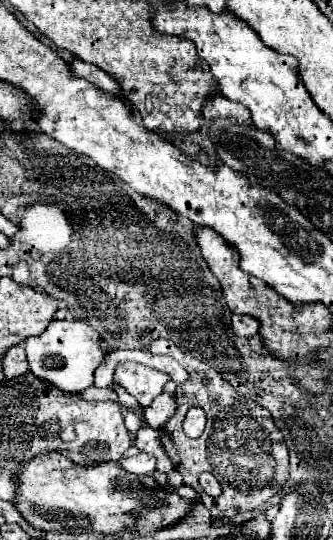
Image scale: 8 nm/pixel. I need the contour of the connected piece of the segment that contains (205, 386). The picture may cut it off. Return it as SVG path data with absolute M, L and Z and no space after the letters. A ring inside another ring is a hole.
M184 354L178 362L184 362L184 370L190 376L176 388L176 414L160 430L160 440L168 458L182 474L184 484L192 486L200 494L202 504L212 512L214 518L216 514L232 518L248 510L258 510L260 506L274 500L290 478L288 448L284 446L284 438L280 438L280 432L272 422L272 414L268 414L268 410L264 410L260 404L236 392L236 388L226 382L222 374L210 364L196 360L190 354ZM192 406L204 408L208 416L206 430L196 440L182 432L182 418ZM202 472L212 472L218 478L224 490L222 496L206 496L198 484L198 476Z

